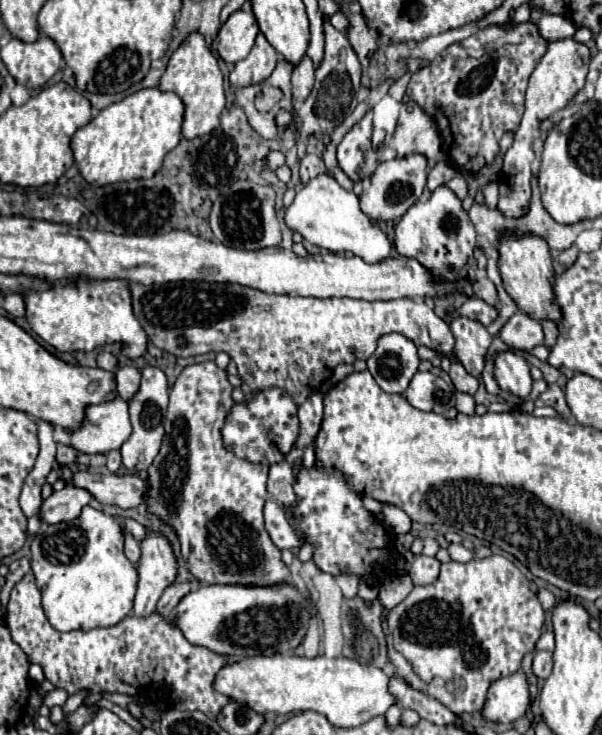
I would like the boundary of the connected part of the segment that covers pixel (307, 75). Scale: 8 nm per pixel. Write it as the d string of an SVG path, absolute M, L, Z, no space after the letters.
M305 56L303 62L299 66L295 66L293 76L291 76L291 86L293 86L293 100L295 102L303 102L311 88L313 88L313 78L315 78L315 68L311 64L311 60Z

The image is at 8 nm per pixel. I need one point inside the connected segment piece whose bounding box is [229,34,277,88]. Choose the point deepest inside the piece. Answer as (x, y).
(261, 61)

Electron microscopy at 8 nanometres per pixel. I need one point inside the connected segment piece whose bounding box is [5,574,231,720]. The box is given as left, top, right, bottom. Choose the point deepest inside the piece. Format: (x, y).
(137, 652)

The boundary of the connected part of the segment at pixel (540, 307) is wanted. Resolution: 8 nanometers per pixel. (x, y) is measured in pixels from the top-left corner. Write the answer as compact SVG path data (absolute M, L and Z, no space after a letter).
M503 234L499 244L499 270L503 276L503 286L507 294L513 298L513 302L519 306L521 312L527 316L543 322L553 320L555 324L561 320L561 308L555 304L555 272L551 266L551 254L549 246L541 242L541 238L525 236L525 238L513 238L513 234Z

